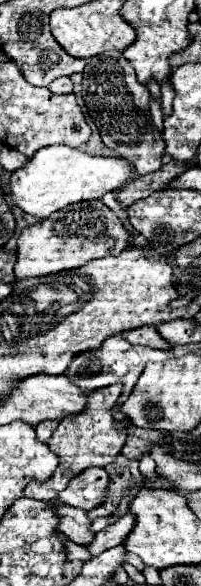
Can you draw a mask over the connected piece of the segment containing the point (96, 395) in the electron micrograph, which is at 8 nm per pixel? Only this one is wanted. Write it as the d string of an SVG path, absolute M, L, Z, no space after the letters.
M113 384L113 386L105 386L105 388L89 392L85 408L79 414L67 416L59 422L57 430L53 432L53 436L47 442L47 446L53 452L57 452L59 466L49 480L31 482L29 488L25 490L25 496L37 498L37 500L55 500L59 490L65 488L67 482L73 476L77 476L79 472L83 472L85 468L91 468L91 466L105 468L107 464L111 464L115 460L115 456L121 452L125 438L127 438L127 418L115 420L115 416L113 416L113 410L117 408L117 400L121 396L121 390L123 390L121 384Z

